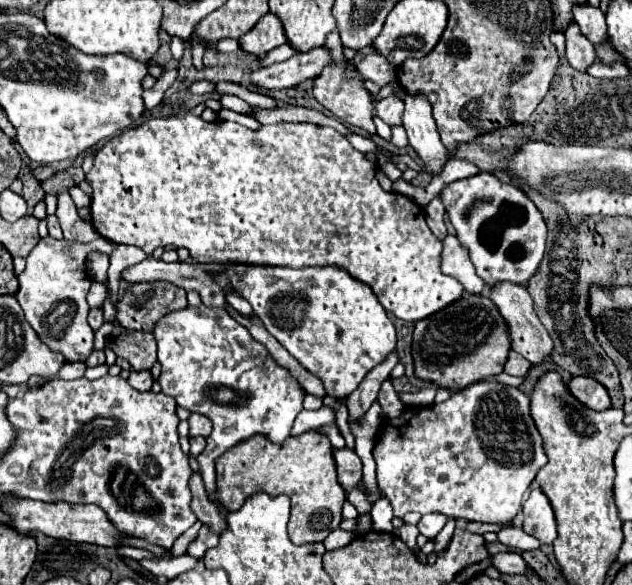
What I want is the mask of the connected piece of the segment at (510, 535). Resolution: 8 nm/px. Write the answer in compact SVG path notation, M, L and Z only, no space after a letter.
M507 525L501 527L501 531L497 531L497 537L503 545L507 547L517 547L519 551L527 551L527 549L539 549L539 541L535 537L531 537L529 533L525 533L521 527L515 525Z

